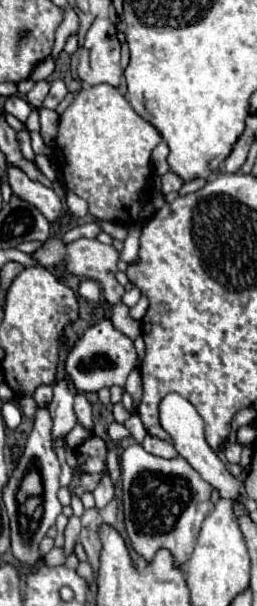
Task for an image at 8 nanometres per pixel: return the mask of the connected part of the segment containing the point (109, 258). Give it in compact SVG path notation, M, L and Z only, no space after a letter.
M49 237L43 247L39 247L35 253L31 253L31 257L47 267L47 269L57 269L57 267L63 267L69 275L75 275L79 279L93 279L97 283L101 283L103 291L107 293L107 303L111 305L111 319L113 319L113 325L125 333L127 337L131 339L137 339L141 335L141 323L139 321L133 321L129 317L129 307L121 301L125 289L117 283L115 279L115 273L117 273L117 261L119 261L119 253L113 249L113 245L103 245L99 243L97 239L77 239L77 241L71 241L71 243L65 243L61 237Z

